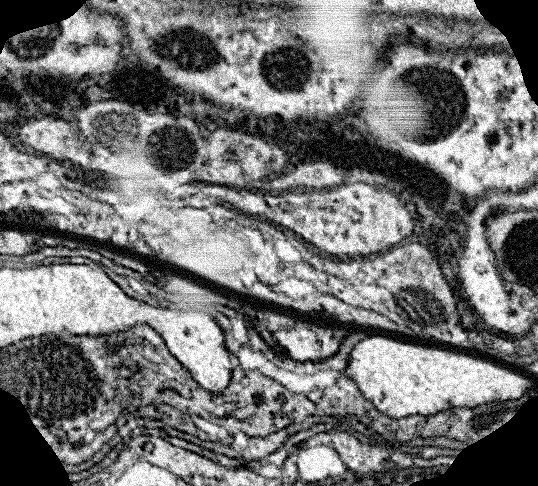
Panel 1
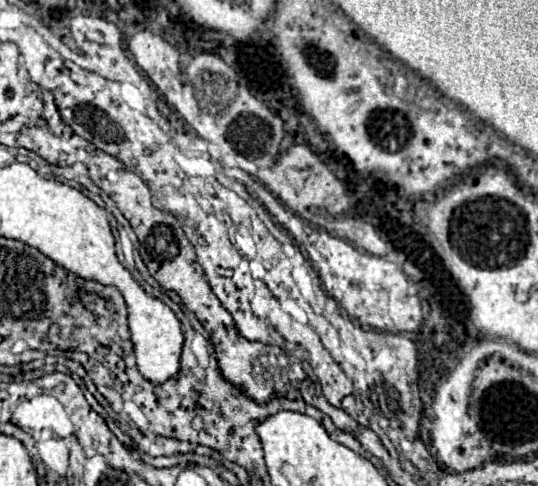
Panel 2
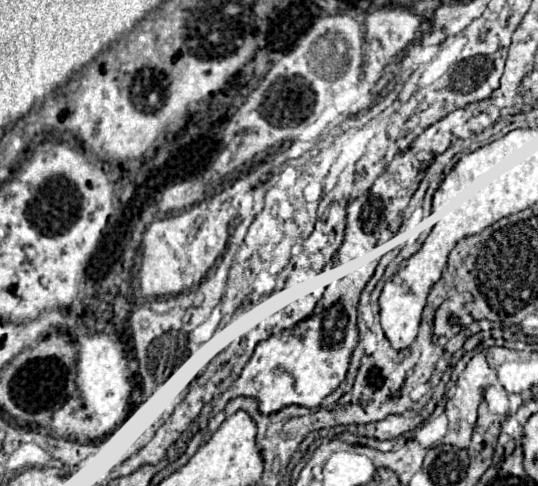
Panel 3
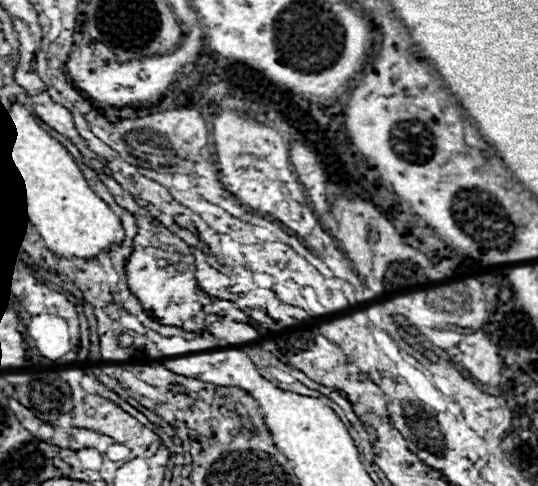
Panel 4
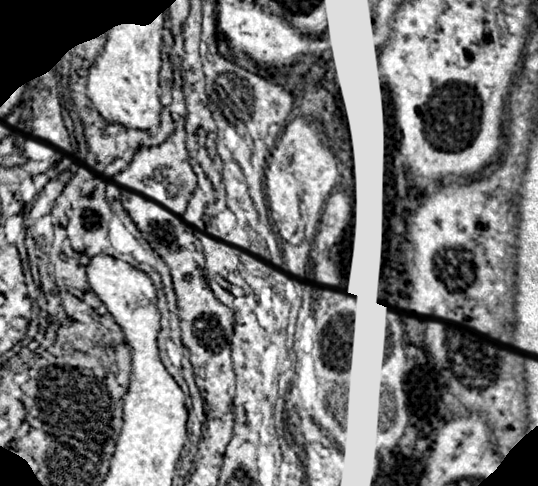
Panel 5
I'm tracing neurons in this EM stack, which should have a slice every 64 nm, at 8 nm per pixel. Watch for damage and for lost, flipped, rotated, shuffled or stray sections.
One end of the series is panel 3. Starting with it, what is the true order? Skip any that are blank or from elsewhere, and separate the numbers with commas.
3, 5, 4, 1, 2

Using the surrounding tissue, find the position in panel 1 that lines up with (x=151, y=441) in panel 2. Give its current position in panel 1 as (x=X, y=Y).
(x=251, y=447)

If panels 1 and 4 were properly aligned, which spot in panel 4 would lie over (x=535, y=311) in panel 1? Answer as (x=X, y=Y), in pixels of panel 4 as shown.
(x=79, y=50)

